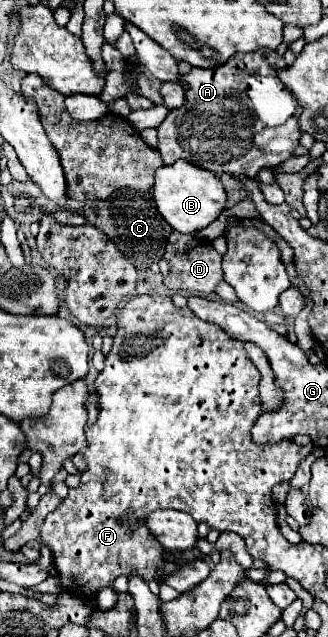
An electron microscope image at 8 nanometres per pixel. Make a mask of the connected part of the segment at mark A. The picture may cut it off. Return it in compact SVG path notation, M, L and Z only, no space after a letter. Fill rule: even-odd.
M257 50L251 54L237 52L229 58L227 64L213 70L193 68L189 74L181 76L185 84L185 104L181 108L169 110L167 118L157 128L157 150L161 152L163 162L173 164L183 158L217 174L227 172L255 178L261 168L273 168L279 162L291 158L301 138L301 126L297 122L301 108L297 108L297 112L285 124L269 128L257 120L251 108L251 100L245 92L245 74L257 72L263 64L265 68L275 68L275 72L285 68L285 62L277 52ZM239 164L247 166L247 170L237 170Z

